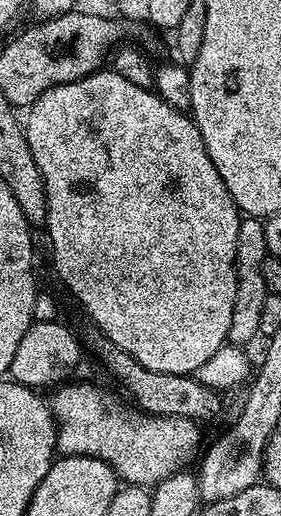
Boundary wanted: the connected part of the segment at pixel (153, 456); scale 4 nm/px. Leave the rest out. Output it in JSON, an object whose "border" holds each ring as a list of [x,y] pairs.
{"border":[[[63,384],[53,390],[54,397],[49,398],[50,410],[54,412],[54,424],[58,426],[57,452],[63,457],[95,457],[112,467],[114,474],[127,485],[144,485],[153,487],[171,477],[174,473],[183,472],[195,460],[202,437],[198,434],[199,422],[188,418],[151,416],[137,408],[129,407],[117,401],[106,389],[98,385]]]}

